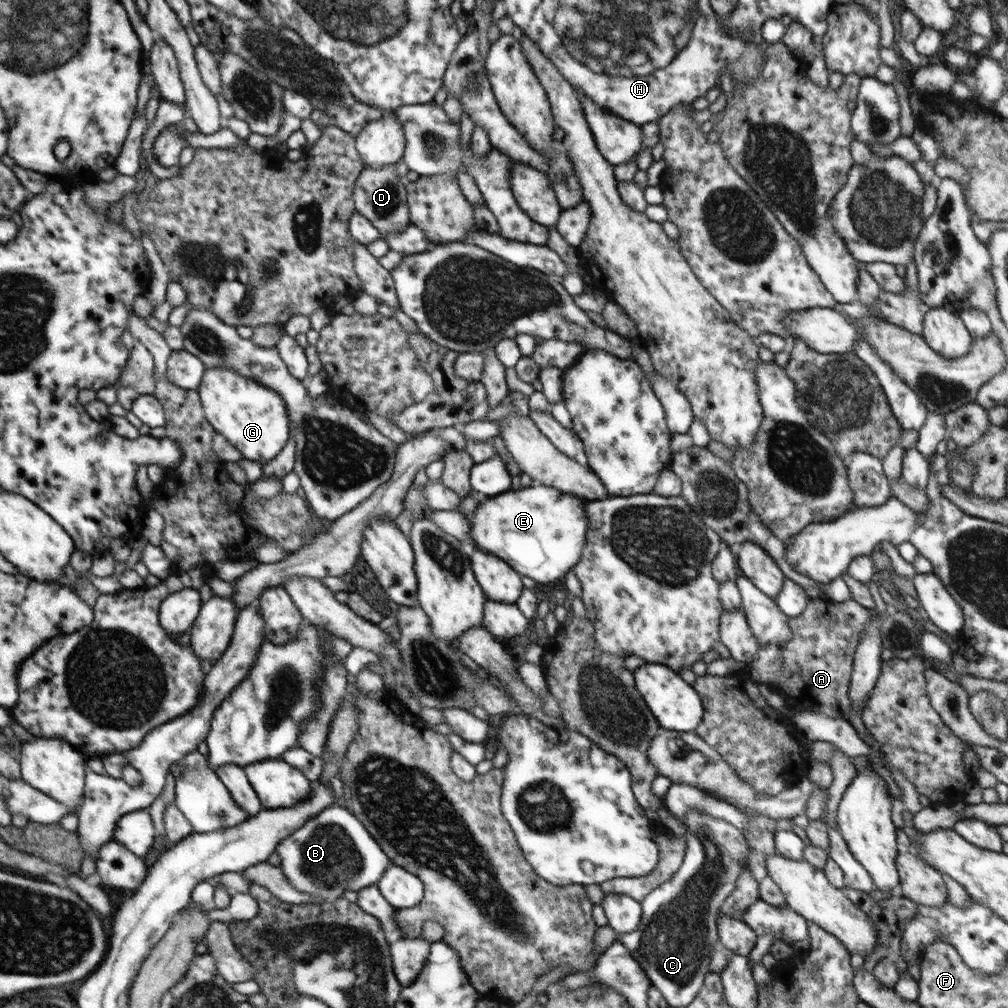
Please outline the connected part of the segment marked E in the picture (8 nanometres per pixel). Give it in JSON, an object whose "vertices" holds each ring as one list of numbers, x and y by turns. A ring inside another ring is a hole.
{"vertices":[[530,485,529,487,520,487,518,490,510,490,502,494,496,495,495,497,489,497,483,503,480,503,475,511,473,512,472,518,469,518,470,525,470,536,473,540,473,544,476,549,483,550,484,552,489,552,492,556,497,556,502,560,506,561,516,572,528,578,535,580,539,586,544,586,546,582,554,582,558,580,560,576,564,576,571,568,580,560,582,556,582,549,584,548,584,543,586,542,589,530,590,521,588,521,588,515,585,513,585,504,588,500,581,498,581,496,572,496,571,494,564,494,560,492,557,488,552,488,544,485]]}

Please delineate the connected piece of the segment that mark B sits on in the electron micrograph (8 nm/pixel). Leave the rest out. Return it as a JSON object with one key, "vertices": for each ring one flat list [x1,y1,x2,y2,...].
{"vertices":[[336,803,283,838,275,851,280,856,286,881,296,891,330,902,343,897,346,891,357,894,361,889,377,885,391,864,390,857,362,821,348,808]]}

